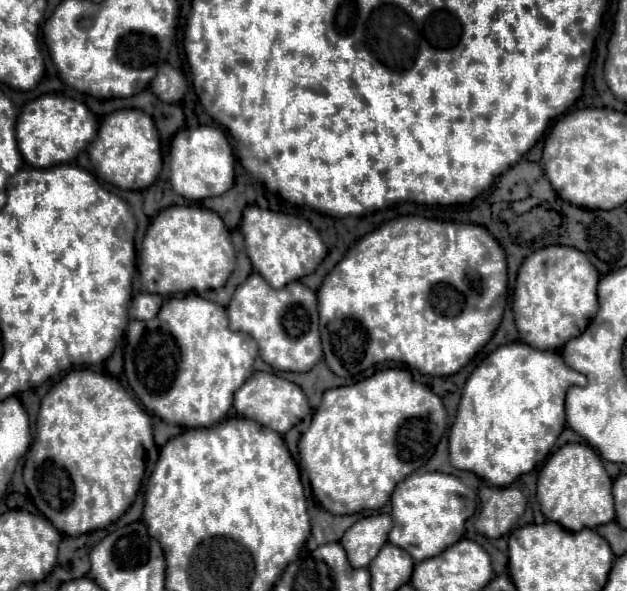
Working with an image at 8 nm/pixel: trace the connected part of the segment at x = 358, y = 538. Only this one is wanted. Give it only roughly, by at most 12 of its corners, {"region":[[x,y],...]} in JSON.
{"region":[[390,514],[358,520],[340,544],[366,568],[392,530]]}

